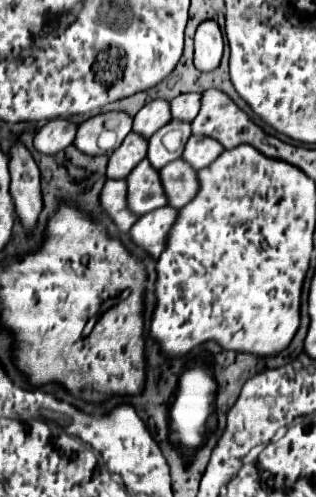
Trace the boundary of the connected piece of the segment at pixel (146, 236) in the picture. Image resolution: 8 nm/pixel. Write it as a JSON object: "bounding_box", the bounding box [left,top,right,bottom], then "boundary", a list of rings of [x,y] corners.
{"bounding_box":[129,207,177,259],"boundary":[[[161,207],[139,217],[135,225],[129,229],[131,241],[143,251],[147,251],[153,259],[157,259],[165,249],[167,231],[173,225],[175,217],[177,217],[177,209],[173,207]]]}

